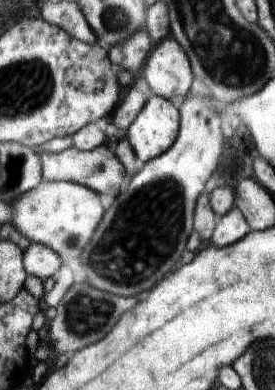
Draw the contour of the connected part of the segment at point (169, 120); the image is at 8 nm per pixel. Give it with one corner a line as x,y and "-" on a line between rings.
150,95
148,105
140,111
138,119
128,129
128,139
136,155
150,163
166,155
182,133
182,111
168,99

